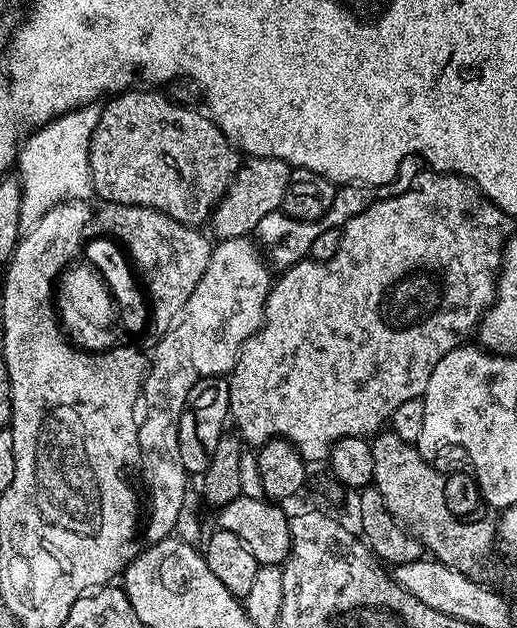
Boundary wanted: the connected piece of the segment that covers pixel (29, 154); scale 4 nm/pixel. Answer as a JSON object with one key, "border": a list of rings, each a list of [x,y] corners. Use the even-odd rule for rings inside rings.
{"border":[[[97,104],[84,105],[62,117],[55,117],[21,142],[16,162],[19,174],[16,177],[22,187],[20,223],[23,230],[40,223],[40,219],[60,203],[89,202],[95,196],[90,170],[90,140],[92,131],[96,131],[99,112]]]}

